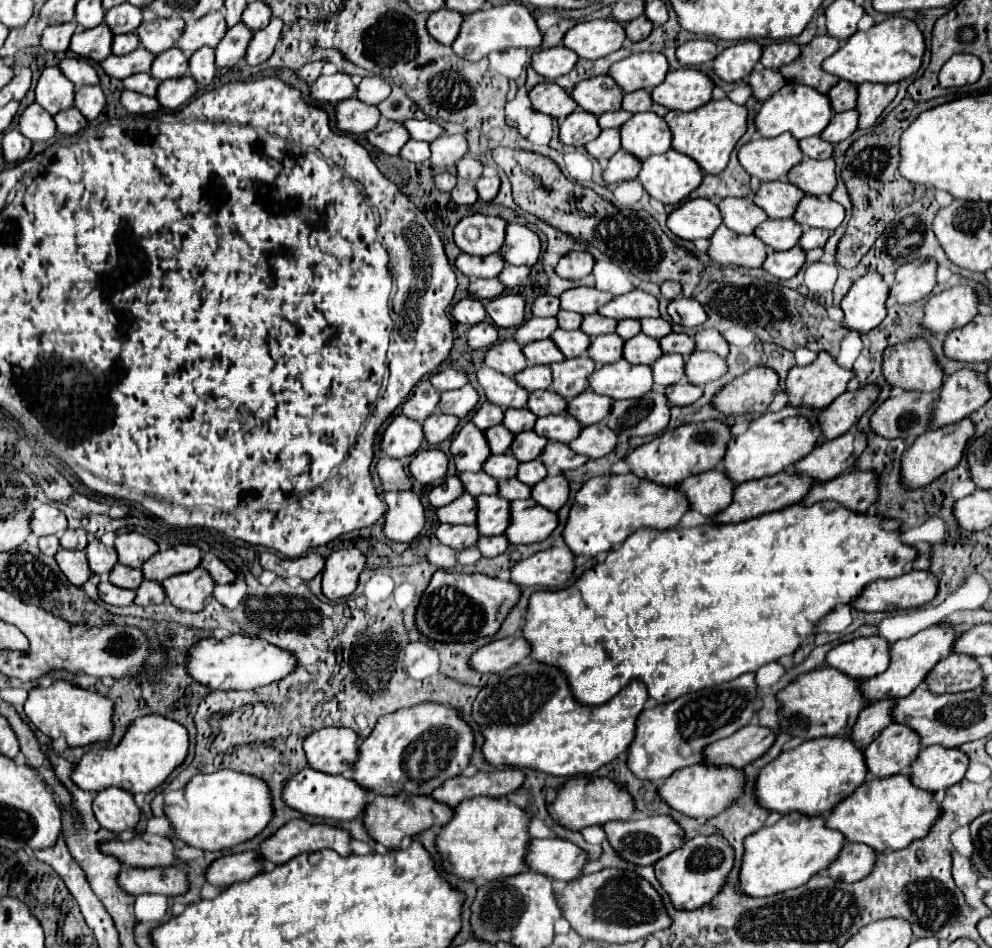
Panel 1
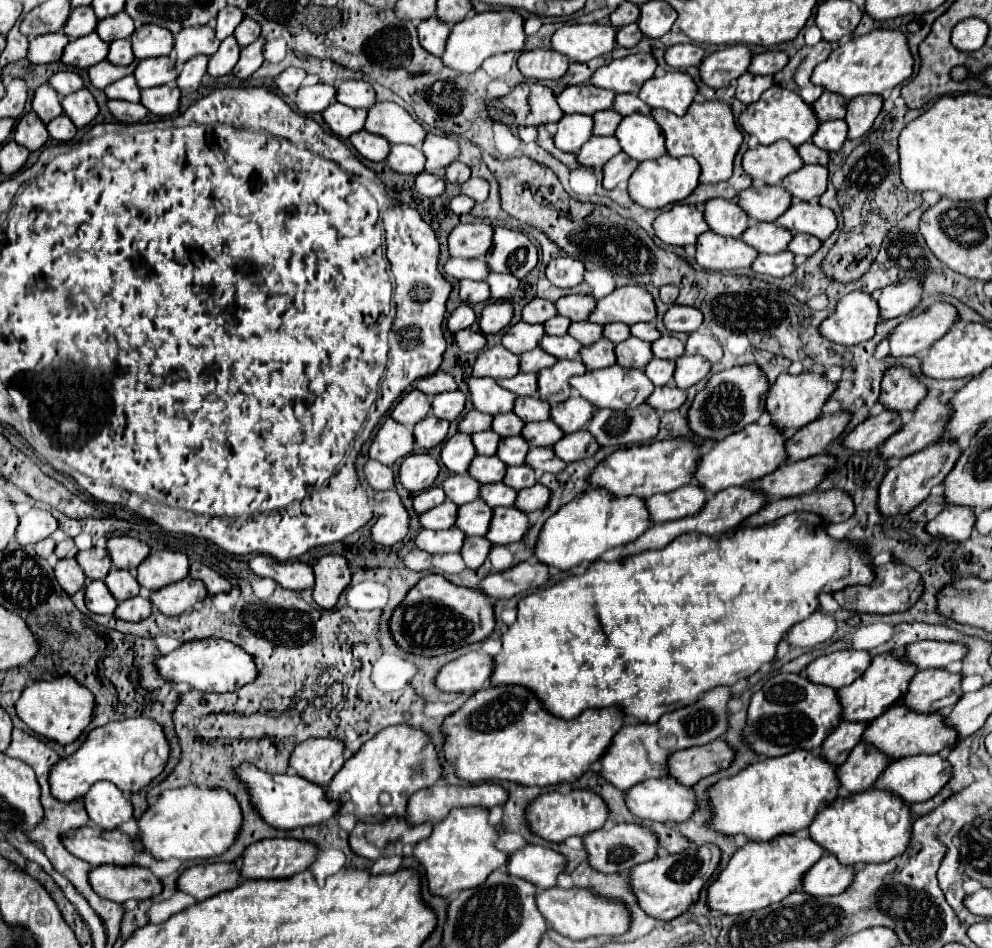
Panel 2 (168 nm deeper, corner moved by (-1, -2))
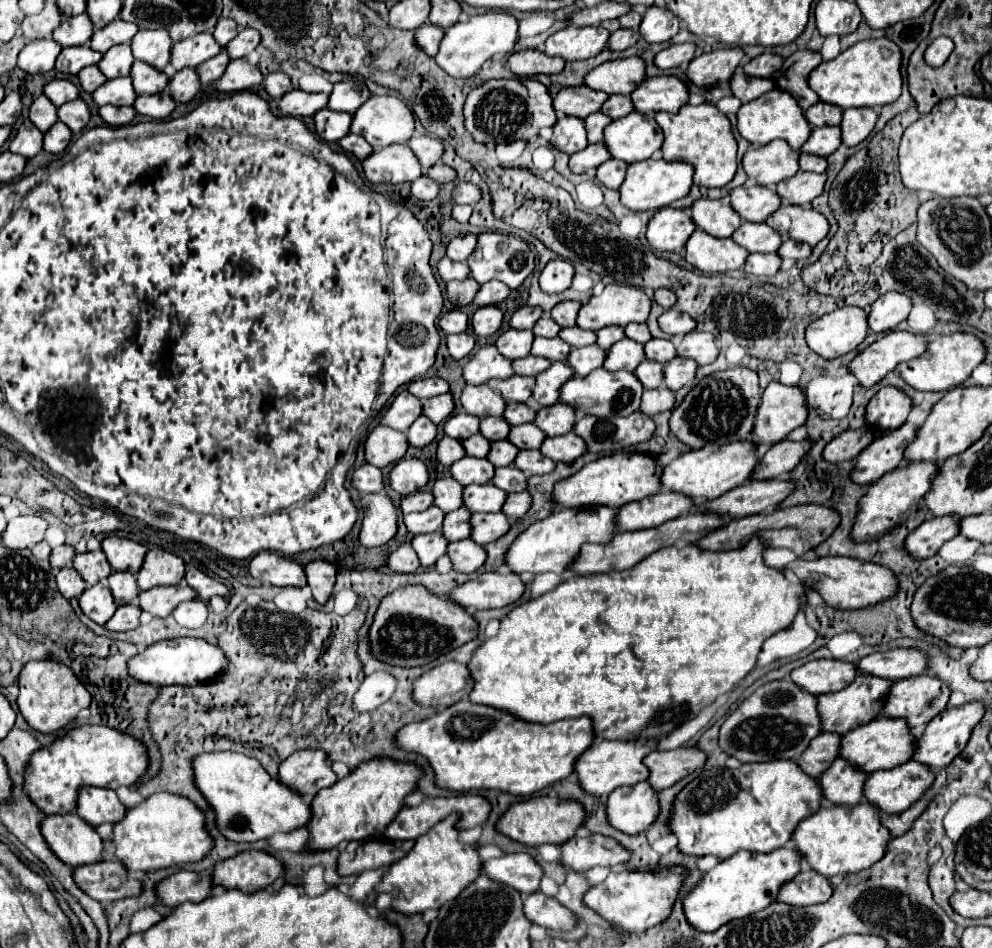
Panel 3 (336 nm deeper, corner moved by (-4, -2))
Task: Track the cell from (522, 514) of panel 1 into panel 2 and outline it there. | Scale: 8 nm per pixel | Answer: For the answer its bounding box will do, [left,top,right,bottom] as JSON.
[485,508,531,544]

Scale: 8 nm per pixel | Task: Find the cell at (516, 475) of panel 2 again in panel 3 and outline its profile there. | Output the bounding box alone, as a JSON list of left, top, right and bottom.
[492,466,528,492]

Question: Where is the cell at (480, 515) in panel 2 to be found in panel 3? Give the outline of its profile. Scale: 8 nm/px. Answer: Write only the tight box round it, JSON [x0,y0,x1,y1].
[444,508,472,542]

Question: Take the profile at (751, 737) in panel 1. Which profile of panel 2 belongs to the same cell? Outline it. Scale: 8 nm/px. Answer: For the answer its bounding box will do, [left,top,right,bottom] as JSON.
[667,740,735,786]

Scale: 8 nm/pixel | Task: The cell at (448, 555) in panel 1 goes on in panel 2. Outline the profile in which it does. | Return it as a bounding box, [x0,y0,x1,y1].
[403,548,431,570]

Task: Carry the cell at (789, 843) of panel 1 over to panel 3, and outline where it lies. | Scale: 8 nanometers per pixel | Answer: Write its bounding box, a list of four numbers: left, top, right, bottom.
[684,848,804,932]

